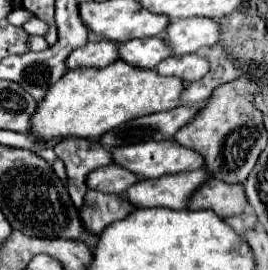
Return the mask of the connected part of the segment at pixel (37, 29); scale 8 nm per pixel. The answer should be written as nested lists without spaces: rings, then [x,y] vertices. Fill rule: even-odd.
[[[31,19],[31,21],[27,21],[25,25],[23,25],[23,29],[29,33],[29,35],[45,35],[47,33],[47,25],[41,21],[41,19]]]

